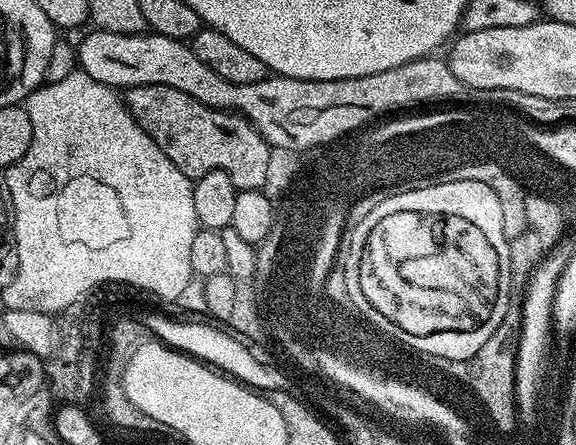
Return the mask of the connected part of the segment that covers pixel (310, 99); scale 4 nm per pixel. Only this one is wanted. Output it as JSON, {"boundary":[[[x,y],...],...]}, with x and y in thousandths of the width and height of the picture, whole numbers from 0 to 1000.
{"boundary":[[[156,67],[156,74],[144,85],[142,92],[134,92],[132,99],[132,144],[146,166],[153,166],[160,175],[167,175],[167,184],[184,189],[189,198],[200,202],[217,202],[234,198],[236,193],[257,193],[259,189],[276,189],[278,193],[299,193],[306,202],[319,202],[319,211],[326,211],[333,220],[340,220],[347,229],[354,229],[354,238],[363,243],[382,243],[411,252],[415,261],[427,263],[443,288],[453,297],[464,324],[470,335],[488,333],[491,324],[545,324],[545,315],[566,315],[566,306],[580,306],[580,297],[594,297],[594,288],[608,288],[608,279],[622,279],[622,270],[635,270],[635,261],[648,261],[651,254],[663,252],[663,245],[679,256],[696,254],[700,247],[719,247],[724,234],[747,234],[740,238],[753,238],[759,225],[788,225],[793,216],[811,213],[813,200],[807,189],[800,189],[792,175],[792,166],[785,166],[780,142],[773,133],[753,135],[760,130],[741,130],[738,135],[717,135],[701,148],[688,148],[681,157],[667,157],[660,166],[639,166],[625,175],[611,175],[609,180],[509,180],[498,171],[484,171],[481,166],[464,169],[460,180],[451,184],[438,184],[436,189],[405,189],[396,184],[396,175],[382,175],[382,166],[375,166],[375,157],[361,157],[361,148],[354,148],[354,139],[347,139],[347,130],[340,130],[340,121],[333,121],[328,97],[314,90],[300,90],[290,81],[278,81],[273,72],[250,70],[243,76],[194,76],[193,72],[172,72]]]}

